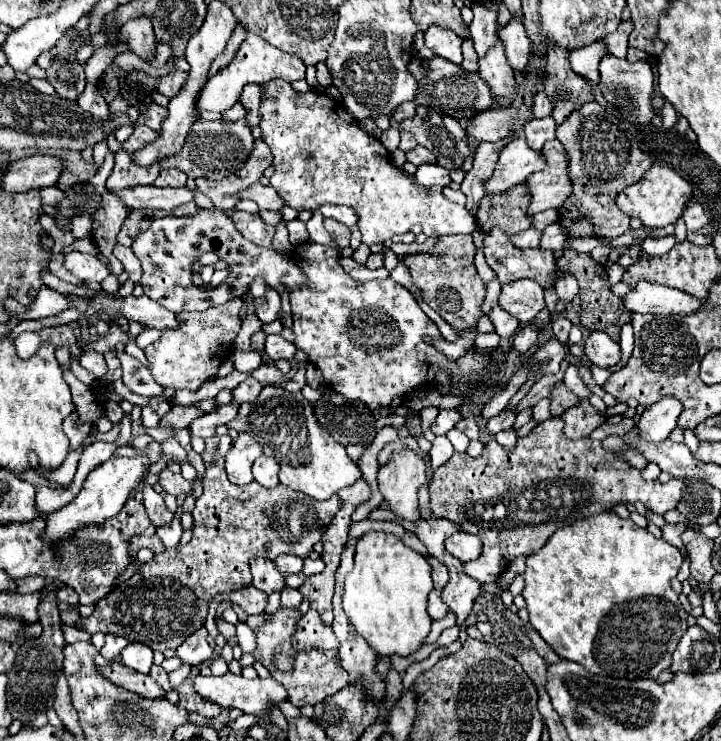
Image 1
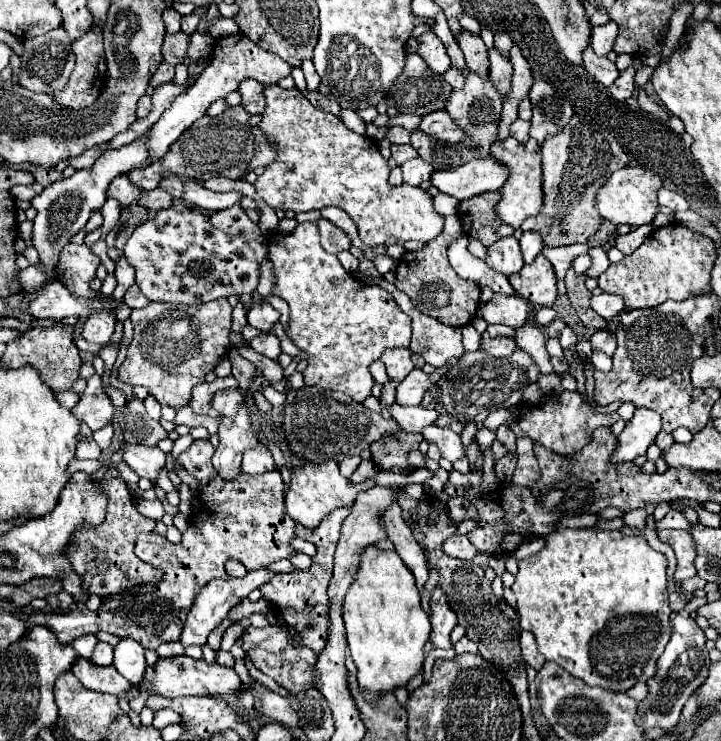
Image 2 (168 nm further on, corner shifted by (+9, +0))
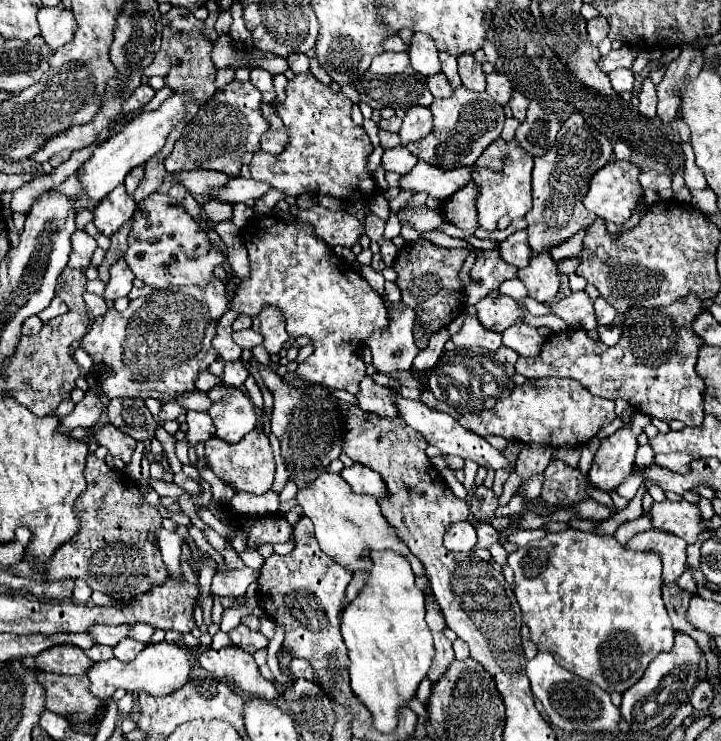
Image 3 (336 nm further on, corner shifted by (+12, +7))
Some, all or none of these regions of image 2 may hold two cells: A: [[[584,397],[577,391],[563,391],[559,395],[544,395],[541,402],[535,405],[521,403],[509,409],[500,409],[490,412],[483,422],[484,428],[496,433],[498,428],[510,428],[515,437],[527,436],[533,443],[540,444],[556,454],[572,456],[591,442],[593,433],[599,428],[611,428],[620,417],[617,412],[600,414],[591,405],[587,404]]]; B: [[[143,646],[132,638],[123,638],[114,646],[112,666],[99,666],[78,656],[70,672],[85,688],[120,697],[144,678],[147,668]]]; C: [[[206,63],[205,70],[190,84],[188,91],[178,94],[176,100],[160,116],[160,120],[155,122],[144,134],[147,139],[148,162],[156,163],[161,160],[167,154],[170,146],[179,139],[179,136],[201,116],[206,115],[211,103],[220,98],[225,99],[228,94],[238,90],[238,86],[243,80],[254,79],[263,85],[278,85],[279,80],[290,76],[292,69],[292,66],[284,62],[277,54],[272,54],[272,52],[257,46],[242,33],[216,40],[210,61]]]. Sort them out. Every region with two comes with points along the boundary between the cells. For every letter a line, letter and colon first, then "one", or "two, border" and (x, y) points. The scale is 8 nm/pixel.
A: one
B: two, border (112, 664), (122, 675), (132, 685)
C: one

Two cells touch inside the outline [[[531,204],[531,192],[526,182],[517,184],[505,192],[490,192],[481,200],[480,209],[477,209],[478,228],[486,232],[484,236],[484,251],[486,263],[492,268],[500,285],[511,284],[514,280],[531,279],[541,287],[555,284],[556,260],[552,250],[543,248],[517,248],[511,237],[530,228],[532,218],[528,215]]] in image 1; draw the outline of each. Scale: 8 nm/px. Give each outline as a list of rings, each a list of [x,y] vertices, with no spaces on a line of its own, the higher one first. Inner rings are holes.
[[[526,182],[517,184],[505,192],[490,192],[481,200],[477,209],[478,228],[482,232],[499,227],[510,237],[530,228],[532,218],[528,215],[531,204],[531,192]]]
[[[492,227],[484,236],[484,251],[486,263],[492,268],[500,285],[511,284],[514,280],[531,279],[540,284],[541,287],[555,284],[556,260],[552,250],[543,248],[517,248],[511,241],[511,237],[505,230]]]

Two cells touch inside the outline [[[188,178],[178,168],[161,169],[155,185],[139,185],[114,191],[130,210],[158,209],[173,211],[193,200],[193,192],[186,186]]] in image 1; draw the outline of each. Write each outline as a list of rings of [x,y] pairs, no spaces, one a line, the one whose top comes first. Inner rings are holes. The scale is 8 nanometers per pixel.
[[[178,168],[161,169],[158,178],[155,180],[155,185],[159,188],[181,188],[187,185],[186,180],[188,180],[186,174]]]
[[[139,185],[114,191],[114,194],[130,210],[158,209],[172,212],[181,204],[193,200],[193,192],[187,186],[159,188],[156,185]]]

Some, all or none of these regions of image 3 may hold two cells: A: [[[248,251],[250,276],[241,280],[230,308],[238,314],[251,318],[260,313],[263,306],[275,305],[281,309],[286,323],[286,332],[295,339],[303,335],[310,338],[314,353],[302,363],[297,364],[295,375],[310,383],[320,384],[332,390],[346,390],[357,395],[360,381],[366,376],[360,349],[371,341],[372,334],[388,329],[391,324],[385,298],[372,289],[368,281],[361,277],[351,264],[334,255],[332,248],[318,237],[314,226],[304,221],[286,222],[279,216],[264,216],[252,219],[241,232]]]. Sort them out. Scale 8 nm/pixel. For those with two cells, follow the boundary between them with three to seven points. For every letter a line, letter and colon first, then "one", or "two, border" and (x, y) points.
A: one

